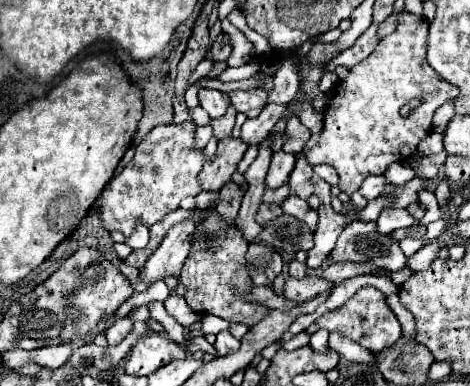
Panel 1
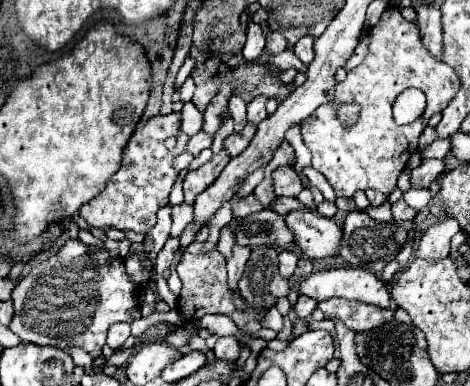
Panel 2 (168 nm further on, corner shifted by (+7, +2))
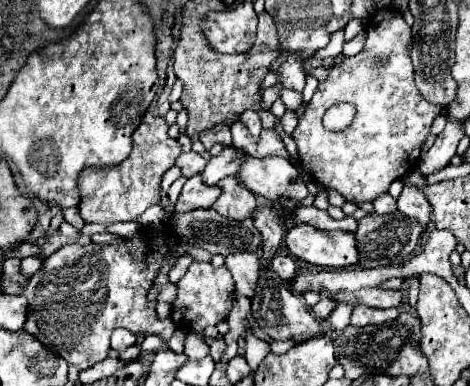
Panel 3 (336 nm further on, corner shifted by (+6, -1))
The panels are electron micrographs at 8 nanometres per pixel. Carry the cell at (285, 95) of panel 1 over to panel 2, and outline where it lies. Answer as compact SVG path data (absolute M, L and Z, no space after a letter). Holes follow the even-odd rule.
M259 95L259 97L255 97L251 103L247 103L247 117L249 117L251 123L257 125L259 121L263 121L263 119L267 117L267 109L265 109L267 101L269 101L269 97Z

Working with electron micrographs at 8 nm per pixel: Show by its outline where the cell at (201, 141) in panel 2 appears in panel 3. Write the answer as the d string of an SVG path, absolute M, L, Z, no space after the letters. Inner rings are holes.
M188 152L188 154L180 154L176 160L176 166L182 170L182 176L192 178L194 174L200 174L206 166L206 160L196 154L196 152Z

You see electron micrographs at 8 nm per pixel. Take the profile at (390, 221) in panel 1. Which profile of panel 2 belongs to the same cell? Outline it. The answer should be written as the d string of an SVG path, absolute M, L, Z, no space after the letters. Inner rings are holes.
M399 199L397 203L391 205L391 213L393 213L393 219L403 219L403 221L415 219L415 215L417 215L417 211L413 207L409 207L403 199Z

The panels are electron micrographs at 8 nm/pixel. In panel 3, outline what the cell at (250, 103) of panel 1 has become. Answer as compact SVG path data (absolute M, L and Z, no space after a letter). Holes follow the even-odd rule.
M234 122L234 126L232 126L232 138L234 138L234 146L246 150L248 154L254 154L254 150L256 150L254 142L256 140L250 138L250 132L246 130L246 126L242 122Z

